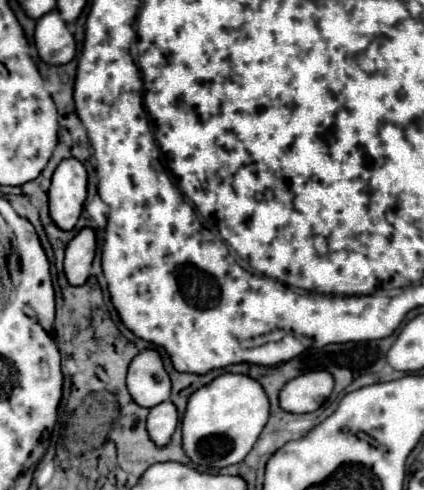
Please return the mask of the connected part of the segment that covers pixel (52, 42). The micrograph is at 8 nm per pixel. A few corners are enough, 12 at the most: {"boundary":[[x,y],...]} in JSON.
{"boundary":[[58,10],[36,24],[46,64],[66,64],[76,40]]}

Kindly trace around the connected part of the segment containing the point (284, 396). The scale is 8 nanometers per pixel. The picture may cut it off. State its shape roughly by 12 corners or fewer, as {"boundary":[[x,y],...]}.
{"boundary":[[326,370],[306,372],[280,392],[288,412],[318,410],[334,388]]}

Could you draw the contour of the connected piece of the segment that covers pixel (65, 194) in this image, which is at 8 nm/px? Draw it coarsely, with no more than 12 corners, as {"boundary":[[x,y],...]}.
{"boundary":[[56,168],[48,198],[58,228],[76,226],[86,200],[86,168]]}

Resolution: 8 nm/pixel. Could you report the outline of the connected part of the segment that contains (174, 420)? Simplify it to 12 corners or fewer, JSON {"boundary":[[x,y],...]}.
{"boundary":[[172,402],[150,408],[148,434],[166,446],[178,424]]}

